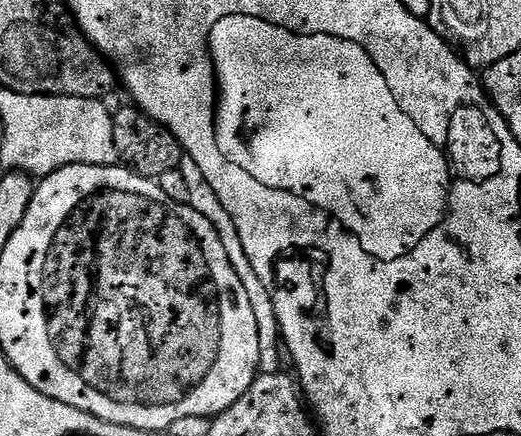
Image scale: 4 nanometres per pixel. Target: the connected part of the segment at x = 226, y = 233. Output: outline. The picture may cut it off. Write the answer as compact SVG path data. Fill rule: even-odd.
M185 156L182 157L179 169L183 180L187 180L188 205L194 206L203 216L207 216L207 220L211 220L211 224L217 229L223 240L223 248L227 248L227 256L231 260L239 280L243 280L243 288L247 288L247 296L251 299L251 308L255 308L255 324L259 324L260 369L266 374L278 373L280 366L277 365L281 362L281 354L283 358L283 350L279 345L277 317L275 316L275 304L271 300L271 292L267 292L267 287L263 285L263 280L259 280L255 268L251 268L251 260L247 260L247 252L243 252L243 240L239 240L235 220L227 212L227 208L223 208L219 196L215 196L215 188L211 188L211 184L207 184L207 176L203 176L199 164L195 164L195 160Z

